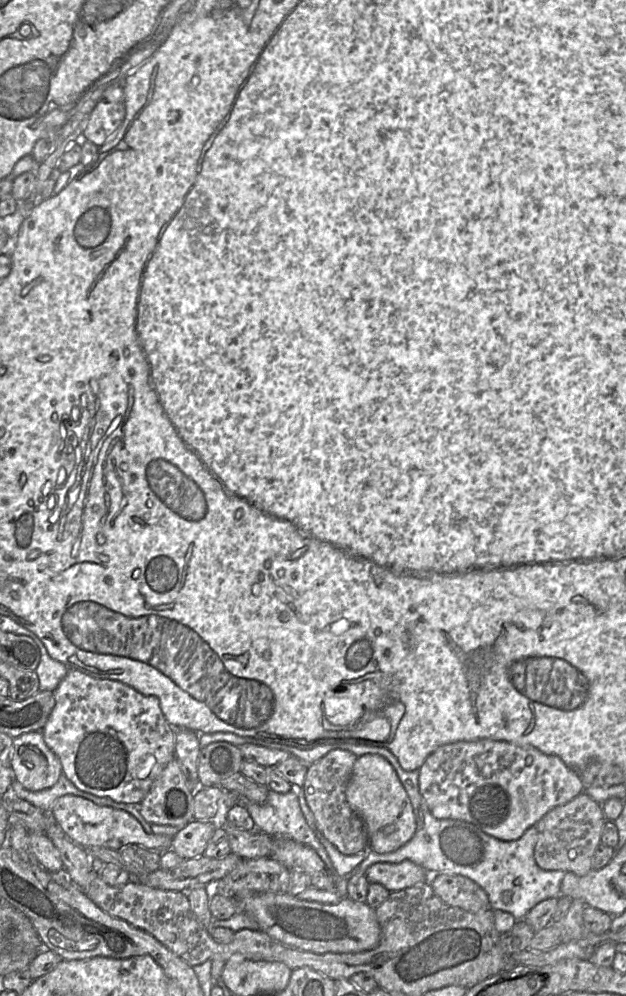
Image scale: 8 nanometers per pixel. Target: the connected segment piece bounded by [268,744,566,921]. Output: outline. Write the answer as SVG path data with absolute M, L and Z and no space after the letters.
M325 744L310 749L301 749L287 745L268 745L270 748L289 752L308 767L327 755L332 748L343 749L357 758L365 755L383 757L394 769L413 809L416 829L413 837L404 846L394 852L378 854L373 851L364 853L364 860L353 871L364 875L375 863L397 864L405 860L424 868L429 874L454 874L464 876L478 884L488 895L490 907L510 913L515 921L522 920L527 912L539 902L561 896L560 886L566 874L562 870L542 870L534 859L534 848L537 842L537 828L531 826L517 840L502 841L483 833L480 829L460 820L436 819L428 809L419 792L418 770L404 771L394 755L384 748L362 744Z

